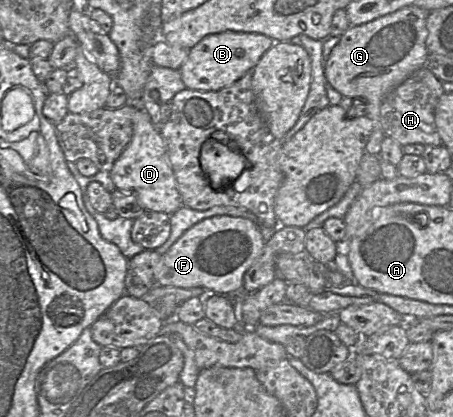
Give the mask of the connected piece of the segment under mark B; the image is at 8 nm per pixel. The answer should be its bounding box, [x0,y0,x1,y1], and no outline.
[179,31,274,91]

